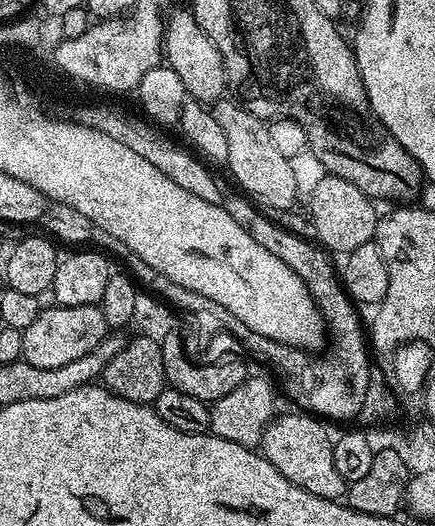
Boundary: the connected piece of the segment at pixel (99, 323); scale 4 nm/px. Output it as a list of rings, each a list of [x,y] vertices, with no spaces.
[[[47,305],[36,316],[32,324],[22,331],[24,348],[21,361],[36,364],[36,368],[61,368],[80,356],[88,356],[108,337],[108,327],[104,320],[101,305],[97,306],[59,306]]]

